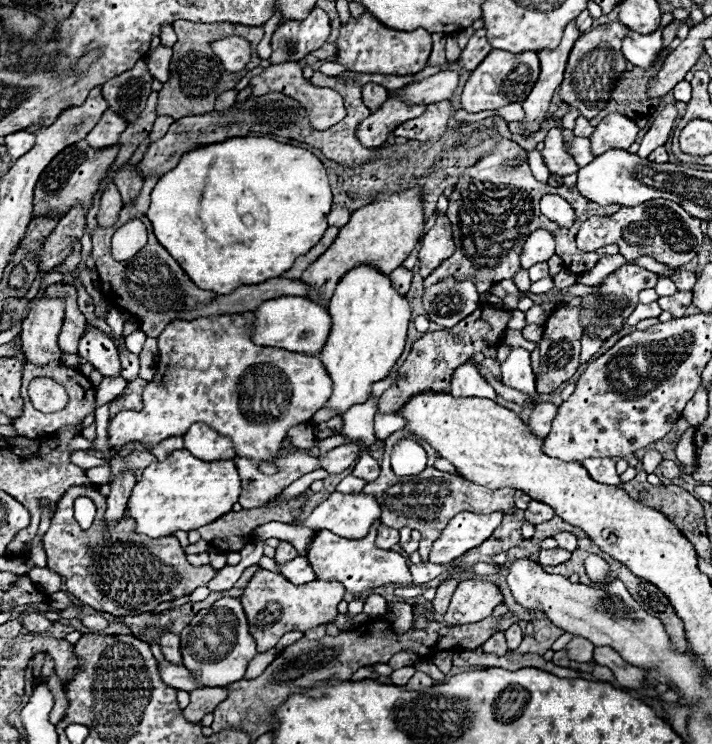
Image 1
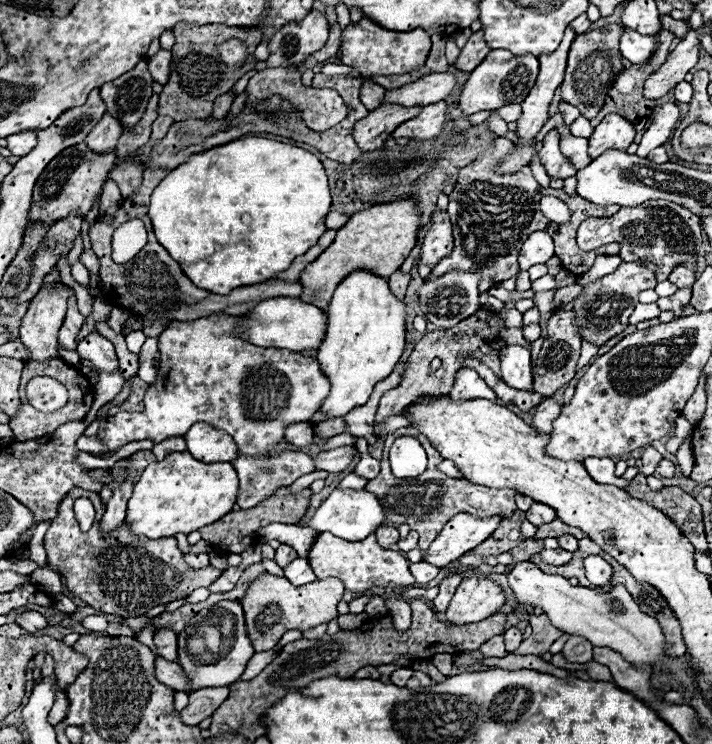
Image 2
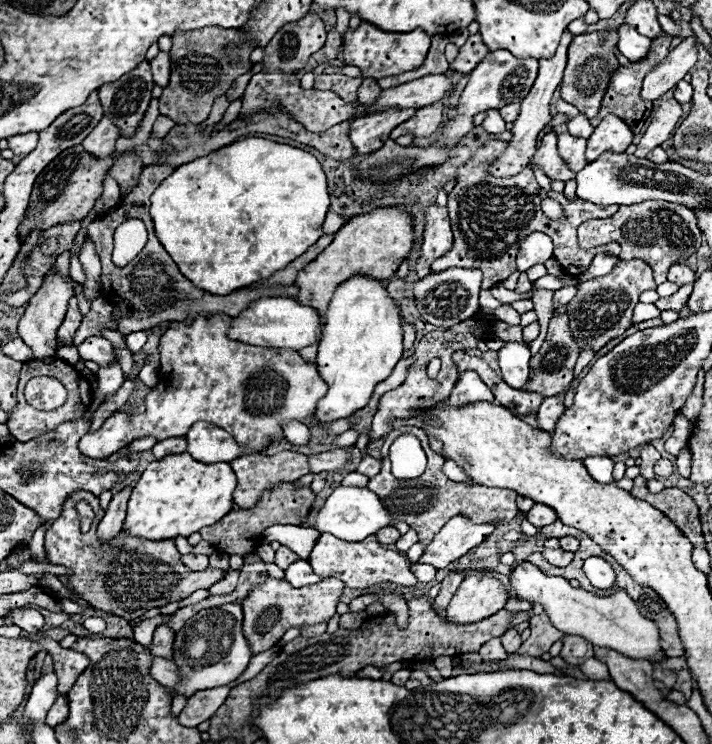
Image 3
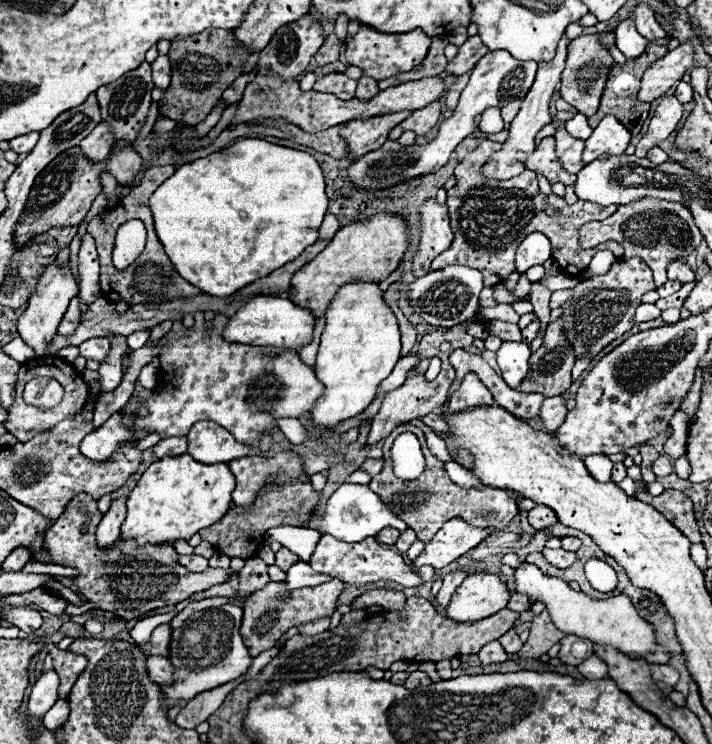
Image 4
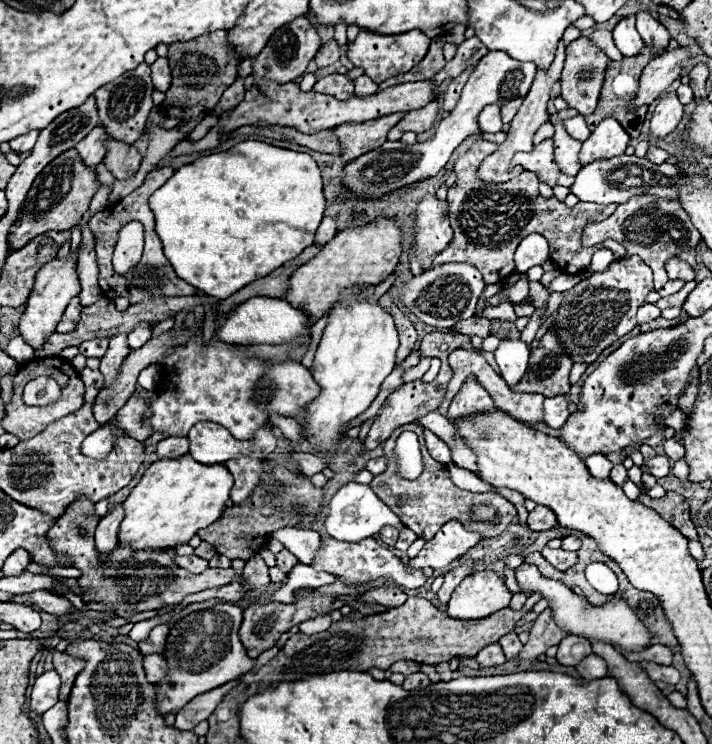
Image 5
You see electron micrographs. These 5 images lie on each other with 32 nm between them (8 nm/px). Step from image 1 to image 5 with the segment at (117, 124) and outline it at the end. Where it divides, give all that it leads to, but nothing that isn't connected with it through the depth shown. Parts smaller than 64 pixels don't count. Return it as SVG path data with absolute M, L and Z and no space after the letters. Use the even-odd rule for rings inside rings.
M96 126L82 142L78 142L78 152L82 154L82 158L86 158L86 162L90 162L90 166L96 166L104 160L108 138L110 134L106 132L106 128Z

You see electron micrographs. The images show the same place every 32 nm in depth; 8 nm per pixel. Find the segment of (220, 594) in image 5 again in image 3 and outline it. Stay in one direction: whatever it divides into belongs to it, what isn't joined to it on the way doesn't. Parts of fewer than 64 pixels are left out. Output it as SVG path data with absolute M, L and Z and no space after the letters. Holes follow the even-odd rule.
M228 570L222 580L218 580L214 586L208 588L208 592L210 594L230 594L236 588L238 576L240 576L240 570Z

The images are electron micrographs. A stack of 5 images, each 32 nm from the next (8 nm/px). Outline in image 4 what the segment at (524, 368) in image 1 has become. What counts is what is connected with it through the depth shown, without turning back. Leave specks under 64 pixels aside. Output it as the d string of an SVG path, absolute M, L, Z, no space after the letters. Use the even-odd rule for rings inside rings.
M504 342L496 352L496 356L506 384L518 388L528 374L530 346L526 342Z

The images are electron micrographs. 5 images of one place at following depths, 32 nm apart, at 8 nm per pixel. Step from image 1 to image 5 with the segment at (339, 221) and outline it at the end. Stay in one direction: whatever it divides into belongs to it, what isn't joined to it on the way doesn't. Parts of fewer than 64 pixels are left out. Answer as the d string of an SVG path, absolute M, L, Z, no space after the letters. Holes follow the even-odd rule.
M326 216L322 220L322 226L318 226L318 238L314 244L326 244L336 234L336 220L332 216Z

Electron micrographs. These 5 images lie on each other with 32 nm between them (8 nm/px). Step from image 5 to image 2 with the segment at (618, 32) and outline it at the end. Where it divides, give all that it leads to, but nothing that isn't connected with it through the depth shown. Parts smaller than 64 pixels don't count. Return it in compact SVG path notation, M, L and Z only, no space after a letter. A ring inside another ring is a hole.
M630 28L624 30L622 42L620 42L620 52L626 60L632 64L646 64L656 50L658 36L642 36Z

